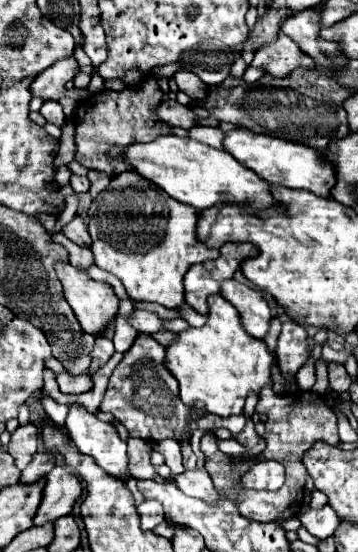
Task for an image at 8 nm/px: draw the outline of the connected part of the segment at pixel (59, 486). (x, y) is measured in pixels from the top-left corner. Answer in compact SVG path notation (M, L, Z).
M59 465L53 467L47 473L43 499L37 509L37 515L33 517L33 525L55 523L59 517L69 515L81 493L83 487L73 473L69 473L65 467Z

